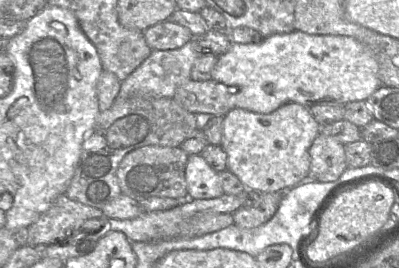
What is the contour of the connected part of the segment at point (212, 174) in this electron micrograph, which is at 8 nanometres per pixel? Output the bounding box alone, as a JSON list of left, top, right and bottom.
[185,154,224,199]

